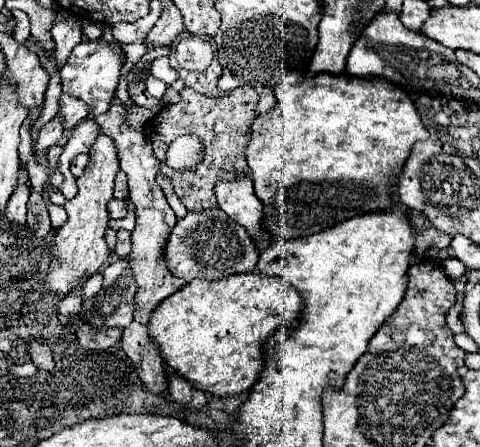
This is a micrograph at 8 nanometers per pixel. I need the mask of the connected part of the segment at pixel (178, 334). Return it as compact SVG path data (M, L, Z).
M258 272L236 274L218 282L192 280L156 306L148 322L148 336L154 344L158 344L158 352L166 368L170 368L180 378L190 380L198 390L224 398L252 388L264 366L262 342L270 334L274 334L282 324L296 324L302 306L302 298L298 296L298 292L294 292L292 286L280 282L280 278L270 278Z

